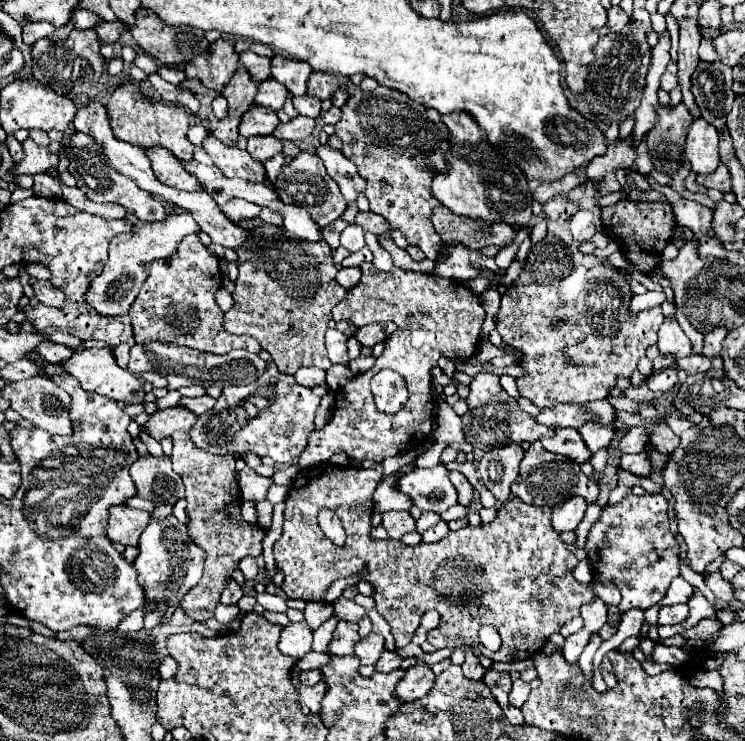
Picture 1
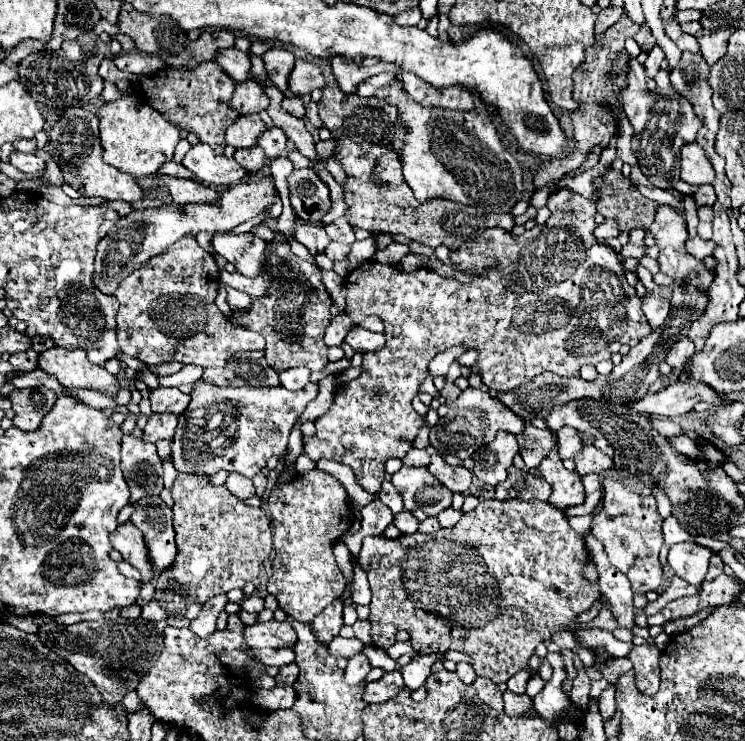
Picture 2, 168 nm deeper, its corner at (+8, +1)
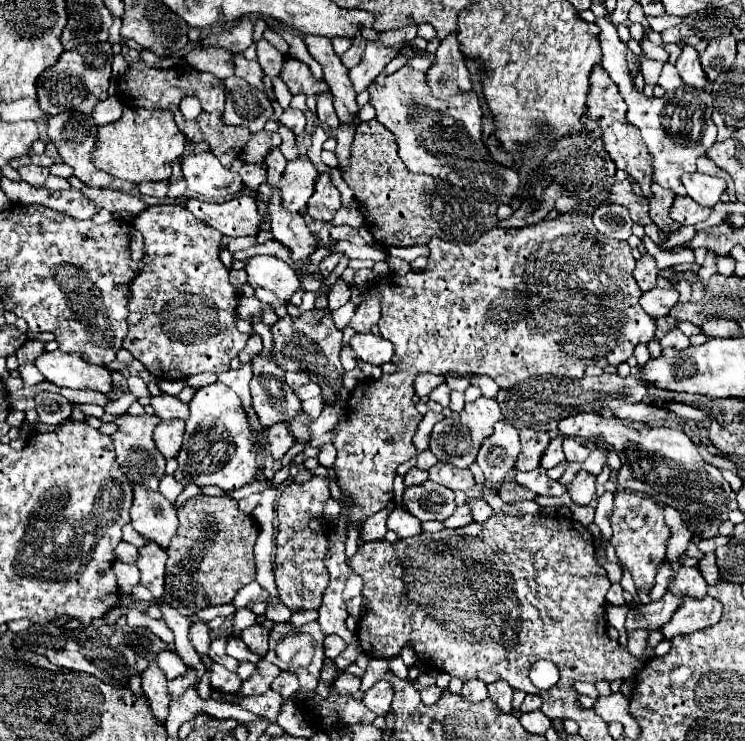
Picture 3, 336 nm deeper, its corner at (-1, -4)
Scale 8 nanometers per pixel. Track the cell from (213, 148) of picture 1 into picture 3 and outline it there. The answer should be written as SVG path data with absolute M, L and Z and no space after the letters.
M213 153L189 155L181 161L187 191L203 195L203 199L233 199L241 193L241 177L225 169Z

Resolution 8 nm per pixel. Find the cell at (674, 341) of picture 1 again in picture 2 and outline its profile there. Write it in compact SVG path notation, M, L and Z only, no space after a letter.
M648 292L646 298L642 298L642 310L648 318L648 324L650 328L660 328L666 320L666 316L670 314L670 304L668 302L662 302L660 296Z

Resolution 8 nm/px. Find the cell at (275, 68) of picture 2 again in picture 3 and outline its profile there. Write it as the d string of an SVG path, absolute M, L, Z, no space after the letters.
M265 39L257 41L257 59L259 59L259 65L265 75L269 75L271 79L279 77L285 55L281 51L277 51L269 41L265 41Z

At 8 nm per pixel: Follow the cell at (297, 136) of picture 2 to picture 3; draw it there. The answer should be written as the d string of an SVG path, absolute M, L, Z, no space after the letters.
M231 53L235 57L235 77L241 77L245 79L251 87L263 91L263 83L261 83L261 77L263 77L263 69L259 67L259 61L247 61L243 57L243 53Z

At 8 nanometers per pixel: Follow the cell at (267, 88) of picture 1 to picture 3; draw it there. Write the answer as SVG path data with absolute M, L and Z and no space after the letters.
M239 77L223 79L225 85L225 113L223 123L233 127L247 127L251 133L263 129L273 119L273 107L265 93L247 85Z

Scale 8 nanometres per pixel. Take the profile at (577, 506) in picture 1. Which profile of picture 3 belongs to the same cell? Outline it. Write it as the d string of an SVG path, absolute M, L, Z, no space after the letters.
M579 471L575 481L567 487L567 493L577 505L589 505L593 499L597 499L595 493L595 475L587 471Z

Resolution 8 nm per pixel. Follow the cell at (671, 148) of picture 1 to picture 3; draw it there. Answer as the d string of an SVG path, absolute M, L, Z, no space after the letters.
M597 17L595 25L599 27L599 45L603 49L601 65L609 73L609 77L619 85L619 91L629 107L627 119L641 131L643 141L647 143L653 155L653 179L661 185L671 189L675 195L685 195L681 175L693 173L697 157L705 155L705 151L715 143L717 127L711 119L713 103L711 103L711 83L703 89L691 89L689 85L681 85L677 91L665 93L661 99L645 97L639 93L629 77L627 61L625 61L625 45L617 37L615 25L607 17Z

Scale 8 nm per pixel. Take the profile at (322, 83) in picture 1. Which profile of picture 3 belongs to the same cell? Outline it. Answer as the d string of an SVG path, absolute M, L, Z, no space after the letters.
M289 57L285 63L283 63L283 69L281 69L281 79L287 83L289 91L293 95L297 93L303 93L303 95L319 95L323 91L327 91L327 85L325 83L319 83L311 69L303 63L303 61L297 61L293 57Z

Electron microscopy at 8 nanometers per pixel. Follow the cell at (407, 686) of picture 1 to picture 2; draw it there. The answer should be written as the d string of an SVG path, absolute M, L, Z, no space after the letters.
M392 670L392 672L386 672L380 680L374 680L366 686L364 690L364 700L368 704L372 702L386 702L386 700L392 700L394 696L398 696L398 692L404 688L404 678L398 670Z

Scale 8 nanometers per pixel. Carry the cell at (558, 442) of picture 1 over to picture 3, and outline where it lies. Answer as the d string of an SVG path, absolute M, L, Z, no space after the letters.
M521 429L521 453L515 461L515 467L519 471L533 471L539 467L539 459L549 445L549 433L539 433L531 429Z

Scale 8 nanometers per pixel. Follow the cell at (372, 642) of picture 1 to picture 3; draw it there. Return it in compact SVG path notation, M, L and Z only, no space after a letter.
M331 635L331 637L325 637L325 639L323 639L323 651L325 651L325 657L329 657L329 659L335 659L345 647L347 647L347 645L343 643L341 637Z

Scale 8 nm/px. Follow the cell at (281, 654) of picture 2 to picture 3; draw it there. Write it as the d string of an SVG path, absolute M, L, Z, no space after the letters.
M227 637L227 655L235 657L237 661L251 661L251 663L257 663L261 659L259 655L255 657L253 653L245 651L245 645L241 643L239 637Z

